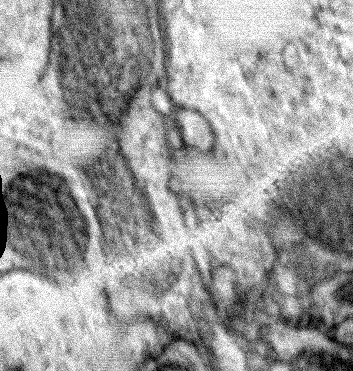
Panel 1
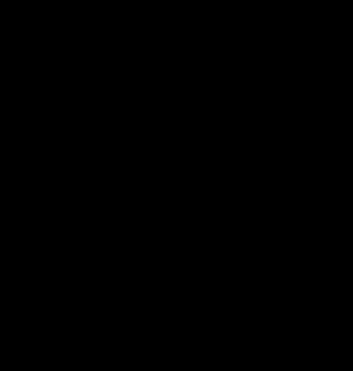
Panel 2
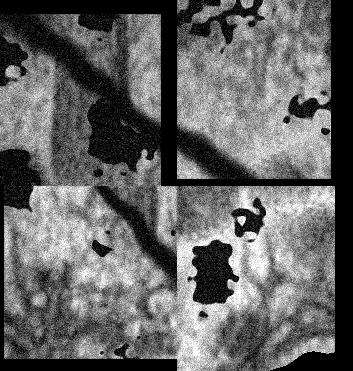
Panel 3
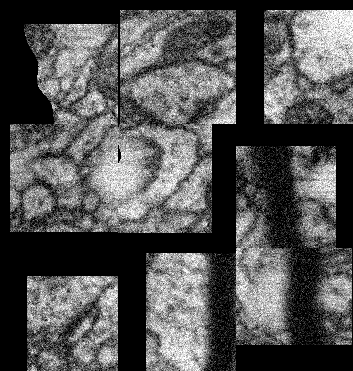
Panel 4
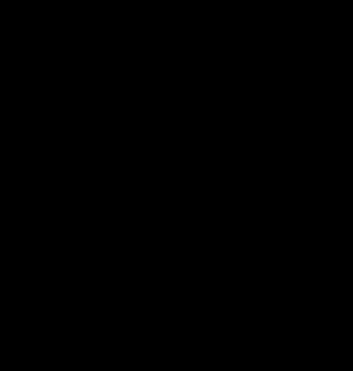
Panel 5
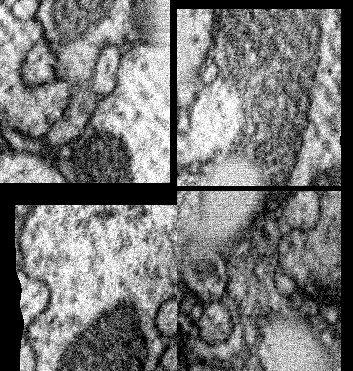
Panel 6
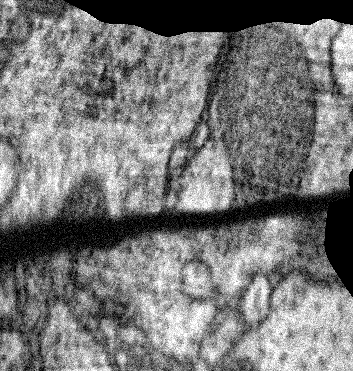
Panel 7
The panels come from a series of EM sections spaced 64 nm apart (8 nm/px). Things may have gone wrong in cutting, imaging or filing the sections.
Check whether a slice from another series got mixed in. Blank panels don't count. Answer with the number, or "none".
4

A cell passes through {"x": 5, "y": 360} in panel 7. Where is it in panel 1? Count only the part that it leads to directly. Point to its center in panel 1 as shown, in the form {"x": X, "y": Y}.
{"x": 348, "y": 332}

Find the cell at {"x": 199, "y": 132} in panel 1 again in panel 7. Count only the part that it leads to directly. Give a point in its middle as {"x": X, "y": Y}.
{"x": 179, "y": 155}

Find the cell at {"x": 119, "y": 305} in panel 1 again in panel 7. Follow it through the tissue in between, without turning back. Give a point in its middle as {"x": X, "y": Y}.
{"x": 252, "y": 306}

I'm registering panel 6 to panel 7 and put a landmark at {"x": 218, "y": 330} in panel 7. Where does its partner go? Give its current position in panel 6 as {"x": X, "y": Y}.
{"x": 72, "y": 103}

